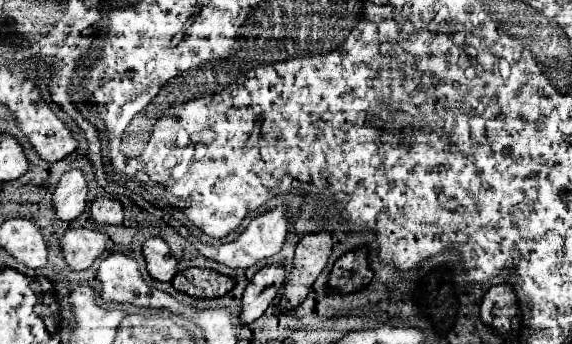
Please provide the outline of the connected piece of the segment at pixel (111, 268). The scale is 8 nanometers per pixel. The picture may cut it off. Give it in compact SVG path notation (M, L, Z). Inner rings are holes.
M113 253L99 263L97 269L101 281L101 295L105 301L133 303L139 307L167 307L171 311L179 311L179 303L169 297L165 301L163 291L151 287L139 273L137 259L121 253Z

